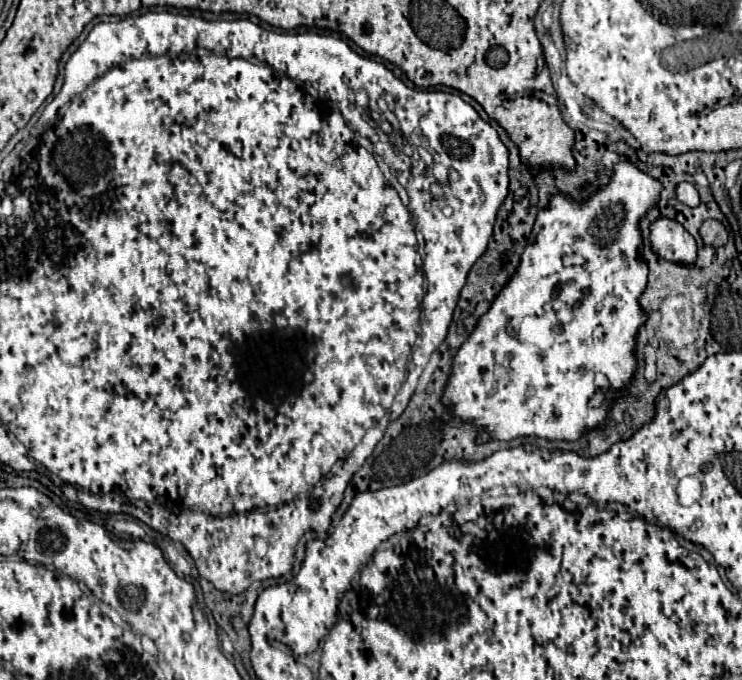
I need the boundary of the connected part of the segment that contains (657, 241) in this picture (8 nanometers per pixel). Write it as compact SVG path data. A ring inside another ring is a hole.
M659 219L651 225L653 251L673 263L691 265L697 257L695 239L671 219Z

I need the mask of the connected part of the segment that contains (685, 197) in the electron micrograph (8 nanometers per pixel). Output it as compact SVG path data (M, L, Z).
M679 183L677 185L677 199L689 207L697 207L699 205L699 193L695 189L693 183Z

